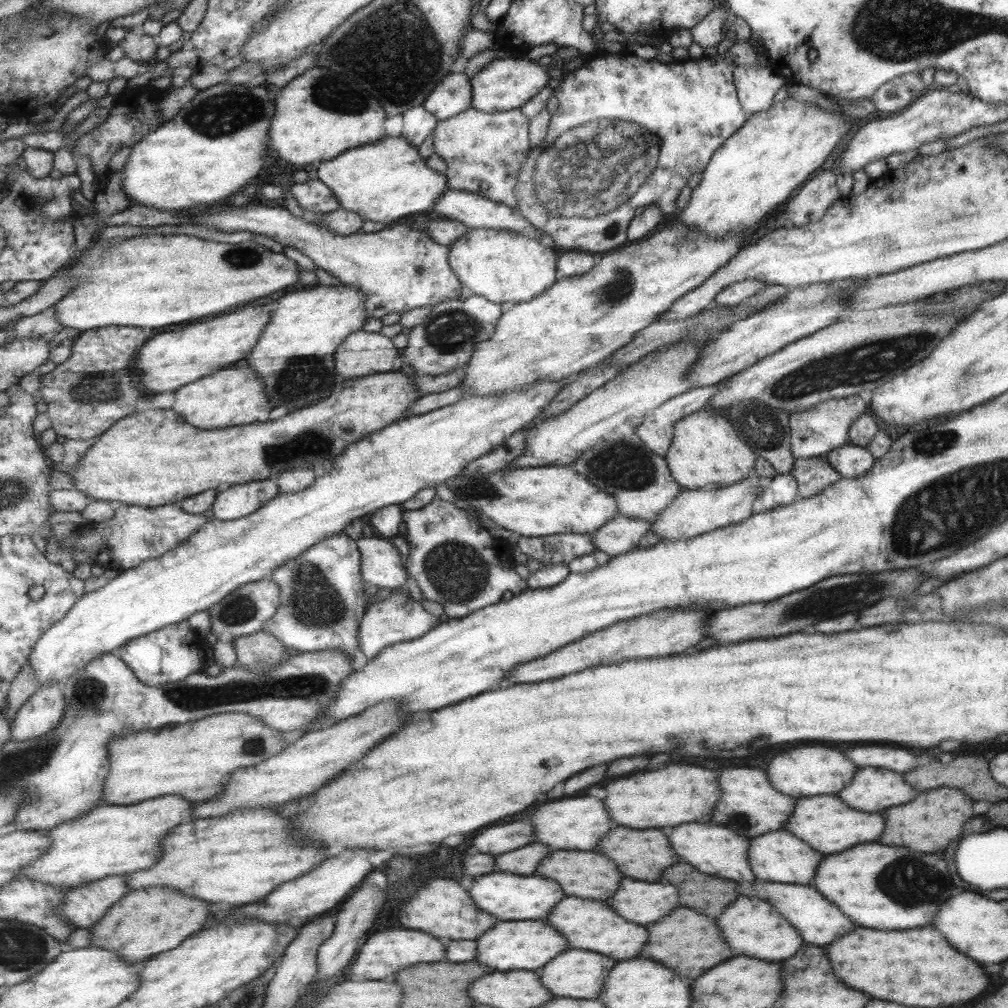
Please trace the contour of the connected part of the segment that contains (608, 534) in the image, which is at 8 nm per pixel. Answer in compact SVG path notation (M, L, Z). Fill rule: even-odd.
M618 515L592 533L592 541L611 558L637 549L638 542L650 532L651 523L640 518Z

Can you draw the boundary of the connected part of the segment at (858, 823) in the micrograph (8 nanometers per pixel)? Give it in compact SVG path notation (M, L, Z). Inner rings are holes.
M812 796L812 798L800 798L796 802L796 808L784 825L784 829L798 836L800 840L808 842L812 848L816 848L822 854L834 854L834 852L848 850L858 842L878 840L880 834L884 832L884 818L880 814L858 812L846 806L836 796Z

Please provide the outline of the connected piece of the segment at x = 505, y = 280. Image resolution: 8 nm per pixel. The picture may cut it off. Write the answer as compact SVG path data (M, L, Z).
M472 228L466 236L452 244L451 263L468 292L487 296L490 300L524 303L542 296L559 281L560 254L534 236L516 230Z

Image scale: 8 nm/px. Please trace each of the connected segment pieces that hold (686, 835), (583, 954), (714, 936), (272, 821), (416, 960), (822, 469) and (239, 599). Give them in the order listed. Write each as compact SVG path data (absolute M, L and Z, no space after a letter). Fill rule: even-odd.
M698 822L671 827L668 829L668 834L670 834L668 836L670 846L682 858L681 862L692 864L700 872L730 879L737 883L753 883L758 880L750 866L749 837L732 832L730 828L724 828L720 824L698 824Z
M568 950L564 952L564 956L552 960L552 964L544 968L542 976L544 976L544 984L548 986L547 988L552 988L552 992L556 992L556 997L594 1000L599 998L602 986L606 984L604 978L614 966L616 966L616 960L608 956L588 952L588 950Z
M680 905L670 916L650 926L650 942L648 942L648 952L644 952L644 958L648 956L666 964L678 976L698 978L708 968L730 958L732 950L728 948L728 944L724 944L718 926L712 924L708 916L700 914L696 909Z
M238 808L230 814L216 818L198 818L188 821L168 834L164 839L164 855L160 863L143 871L128 874L130 888L142 890L156 886L170 886L178 892L188 892L190 896L208 900L208 902L229 902L230 904L254 904L266 900L282 884L304 876L314 870L324 860L324 850L318 852L312 846L302 846L292 840L290 820L280 812L270 808Z
M405 927L378 932L364 942L357 960L350 968L352 981L364 982L396 978L406 966L420 964L420 962L444 962L444 960L448 960L448 952L446 952L446 944L442 940L428 932Z
M825 457L795 459L789 473L796 478L799 499L808 499L821 494L822 489L840 478L839 472Z
M268 578L240 587L231 595L228 595L228 598L224 599L224 601L210 608L212 632L218 636L218 641L214 645L216 662L223 664L226 669L240 664L239 652L235 645L236 640L241 636L264 631L267 621L278 613L280 605L282 605L282 599L282 586Z

